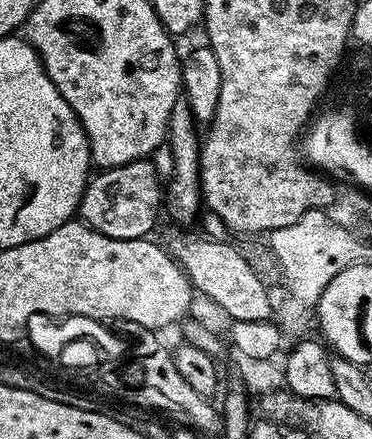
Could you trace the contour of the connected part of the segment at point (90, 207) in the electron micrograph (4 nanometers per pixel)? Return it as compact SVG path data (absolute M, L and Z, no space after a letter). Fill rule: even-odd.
M146 158L118 168L98 171L86 183L81 196L79 216L83 223L99 234L107 234L107 238L146 239L157 224L157 215L163 212L163 180L157 177L157 168L153 162Z

